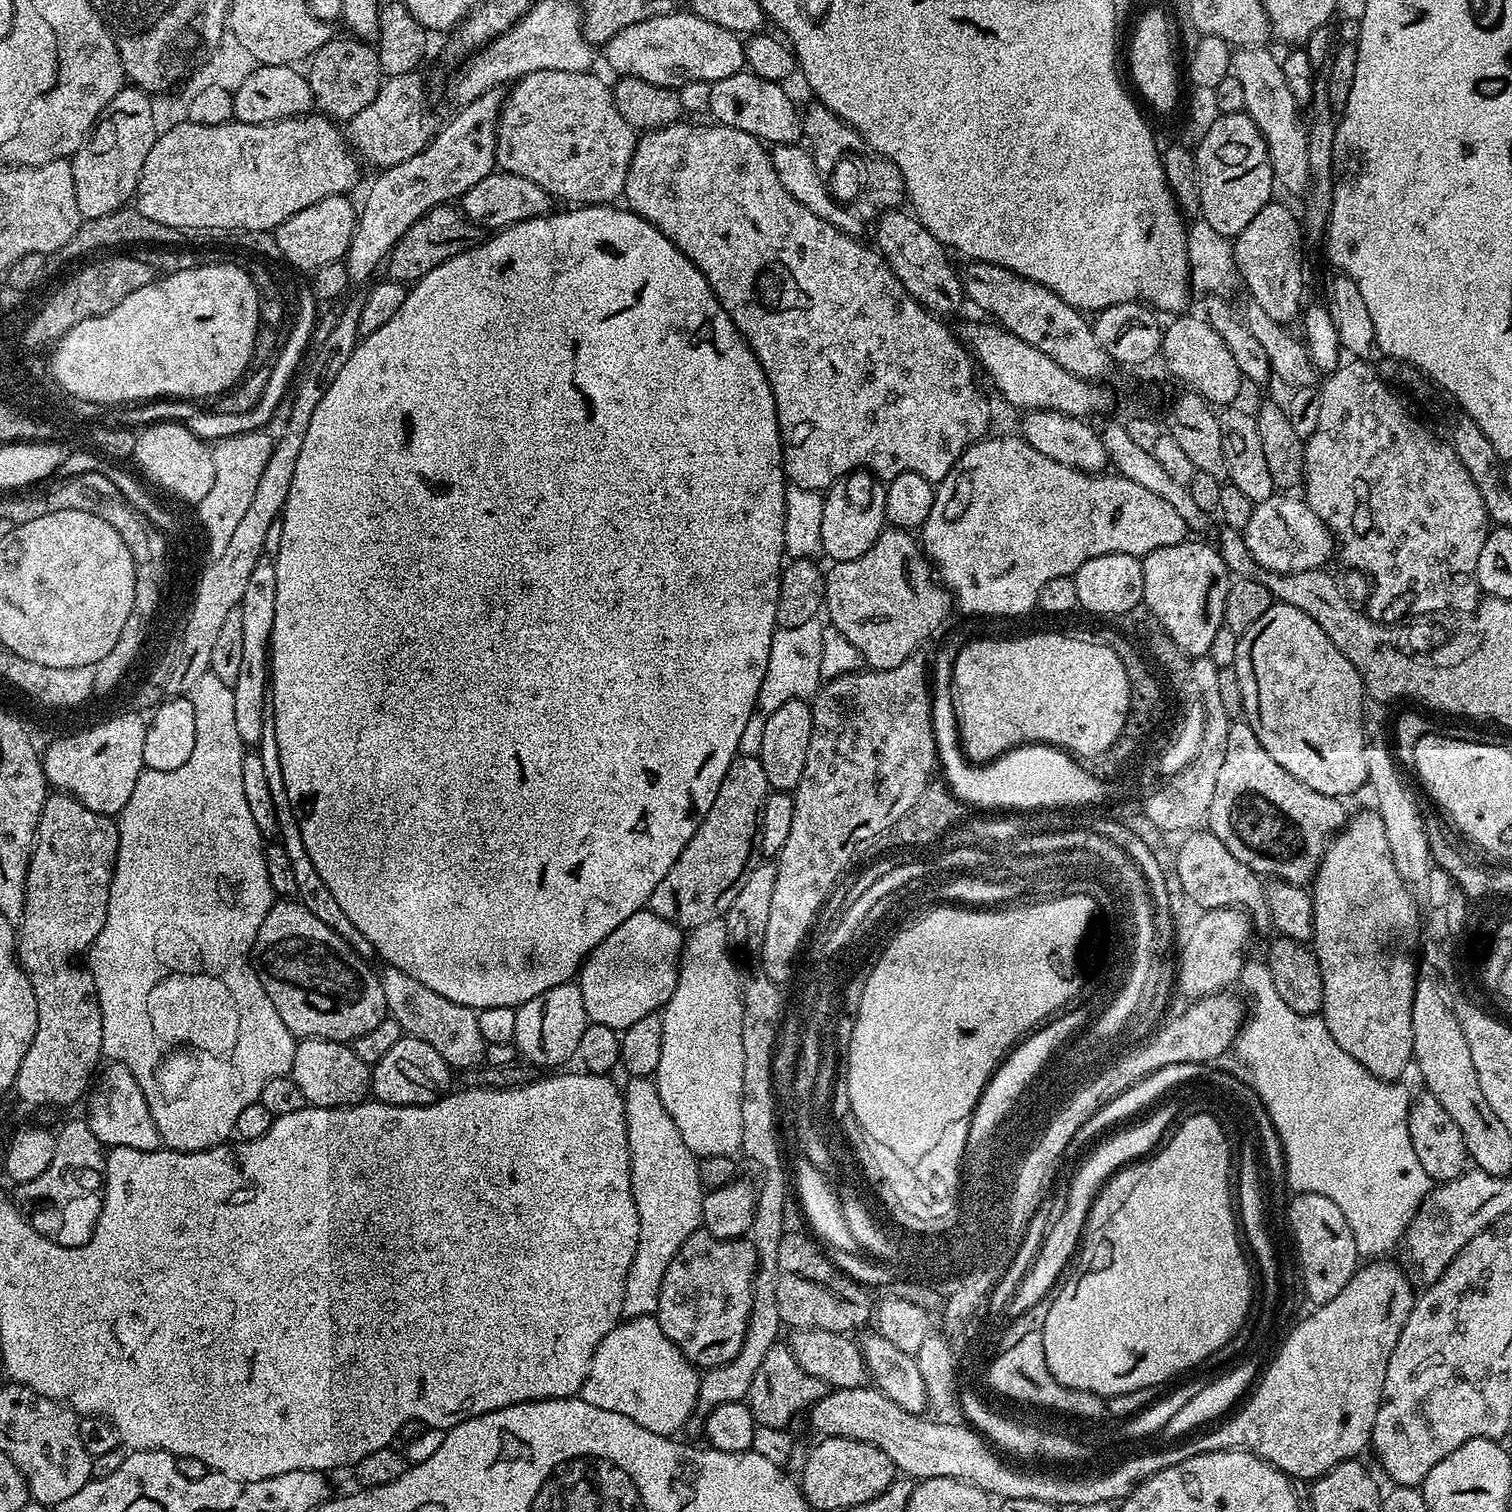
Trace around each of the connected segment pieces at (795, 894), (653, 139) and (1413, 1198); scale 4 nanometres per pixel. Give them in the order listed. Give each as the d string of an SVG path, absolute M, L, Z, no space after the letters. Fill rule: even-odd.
M923 647L915 648L910 654L910 658L906 658L906 662L898 662L898 666L894 666L890 670L861 670L851 672L850 674L842 674L838 678L827 681L815 693L816 697L811 697L812 705L812 729L810 730L810 746L806 746L806 766L802 770L802 778L798 782L798 786L794 790L792 801L794 802L794 819L790 821L790 835L786 838L786 846L782 846L776 864L776 878L774 880L774 898L770 898L770 913L772 917L768 920L768 944L765 945L765 957L759 963L768 965L766 978L775 976L777 979L785 977L788 970L788 962L791 959L791 951L793 950L793 942L797 938L797 934L804 925L811 920L811 912L815 911L816 904L823 899L824 892L827 892L832 879L835 879L836 872L840 871L842 858L846 855L852 843L857 838L872 835L879 832L884 824L890 820L896 819L896 815L904 813L912 801L917 799L917 793L924 788L925 776L932 764L932 747L935 746L934 735L928 729L928 725L932 723L932 694L930 691L930 656L924 653Z
M681 122L679 124L671 124L665 128L655 128L652 132L645 132L637 139L636 149L634 150L634 158L630 162L630 170L626 174L626 186L624 187L623 199L626 201L627 207L638 213L644 220L649 220L658 230L662 230L662 234L666 234L666 238L670 238L670 242L674 242L674 246L678 246L678 250L682 250L682 254L686 254L686 258L690 258L694 262L694 266L698 266L698 270L702 270L702 274L706 278L706 282L710 282L710 290L714 290L714 294L718 298L718 302L722 306L722 310L726 310L726 314L730 314L730 318L734 322L734 326L742 334L742 338L752 348L752 353L758 358L758 362L762 366L762 370L766 374L766 378L770 382L770 390L774 394L774 406L776 407L776 417L778 418L778 430L780 431L780 445L784 451L784 475L791 483L809 488L815 492L827 490L832 487L838 480L843 480L849 472L857 470L867 470L873 476L881 481L887 482L895 478L903 472L913 472L914 474L922 474L922 478L926 478L933 486L939 484L942 478L946 478L946 474L958 462L958 458L964 452L969 444L974 444L978 440L983 440L989 435L988 423L991 422L992 416L988 413L988 404L984 401L982 393L976 389L976 384L972 381L972 368L974 369L974 360L970 355L969 349L965 347L959 339L958 341L952 337L952 332L947 328L943 319L937 318L933 313L926 312L924 307L911 296L910 293L902 286L902 282L898 282L898 278L894 274L894 270L890 270L890 266L880 255L875 247L867 248L863 243L863 239L847 236L842 230L838 230L834 226L830 226L830 222L822 222L822 218L818 218L818 214L814 214L810 210L806 210L806 206L802 206L802 202L790 198L786 186L782 186L782 182L778 179L778 174L774 174L774 166L772 165L772 157L769 149L758 138L754 138L750 134L746 134L746 130L734 130L723 126L711 126L712 128L699 128L696 124L687 124Z
M1324 1025L1318 1026L1318 1028L1320 1028L1320 1036L1312 1036L1312 1046L1300 1046L1290 1052L1284 1052L1284 1064L1268 1066L1268 1080L1259 1078L1256 1080L1260 1086L1257 1095L1260 1096L1268 1111L1284 1147L1287 1187L1296 1194L1313 1192L1330 1198L1330 1202L1334 1202L1338 1206L1338 1210L1342 1210L1342 1214L1346 1214L1346 1222L1350 1222L1350 1230L1354 1230L1354 1246L1357 1257L1380 1258L1388 1254L1395 1244L1397 1247L1403 1241L1404 1233L1408 1230L1408 1223L1415 1218L1416 1211L1433 1187L1434 1181L1428 1177L1426 1170L1422 1170L1422 1162L1418 1162L1418 1154L1414 1154L1414 1146L1410 1146L1410 1130L1408 1129L1410 1095L1408 1096L1407 1090L1403 1088L1403 1083L1380 1080L1374 1074L1370 1074L1370 1070L1366 1070L1358 1062L1354 1062L1354 1058L1350 1058L1350 1054L1346 1054L1346 1050L1342 1050L1342 1046L1338 1046L1338 1042L1334 1042L1334 1038L1330 1038L1330 1030L1326 1030Z

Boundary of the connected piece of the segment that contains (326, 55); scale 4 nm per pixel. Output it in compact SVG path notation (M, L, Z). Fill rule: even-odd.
M347 39L328 40L306 64L306 75L312 91L313 105L323 115L336 122L347 122L354 118L354 114L366 110L366 106L374 102L381 84L386 79L384 71L380 69L375 47L362 40Z

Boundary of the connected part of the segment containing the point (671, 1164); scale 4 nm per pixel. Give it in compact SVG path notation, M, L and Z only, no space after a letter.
M628 1076L622 1084L626 1106L626 1134L630 1146L630 1182L634 1206L638 1206L638 1250L626 1276L622 1310L627 1319L655 1316L662 1278L670 1258L678 1254L690 1234L701 1231L706 1189L700 1182L698 1157L682 1142L674 1118L658 1098L658 1086L651 1076Z

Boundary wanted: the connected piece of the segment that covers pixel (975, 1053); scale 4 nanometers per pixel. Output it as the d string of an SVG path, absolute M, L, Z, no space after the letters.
M1074 892L1048 898L1041 904L1025 902L1021 908L1010 907L1014 906L1001 907L1001 912L981 910L976 906L964 910L938 910L936 916L922 918L919 926L910 926L900 934L899 938L890 944L888 956L882 957L880 964L870 970L870 978L866 978L848 1052L849 1104L856 1104L860 1120L868 1124L868 1132L872 1132L876 1140L884 1140L884 1144L889 1144L907 1160L920 1156L924 1148L929 1148L939 1131L951 1120L956 1120L956 1116L964 1116L964 1112L973 1112L988 1080L1004 1063L1005 1057L1012 1052L1017 1041L1027 1037L1053 1014L1059 1013L1059 1008L1070 1003L1080 992L1080 943L1083 942L1092 919L1097 919L1096 902L1088 895Z

